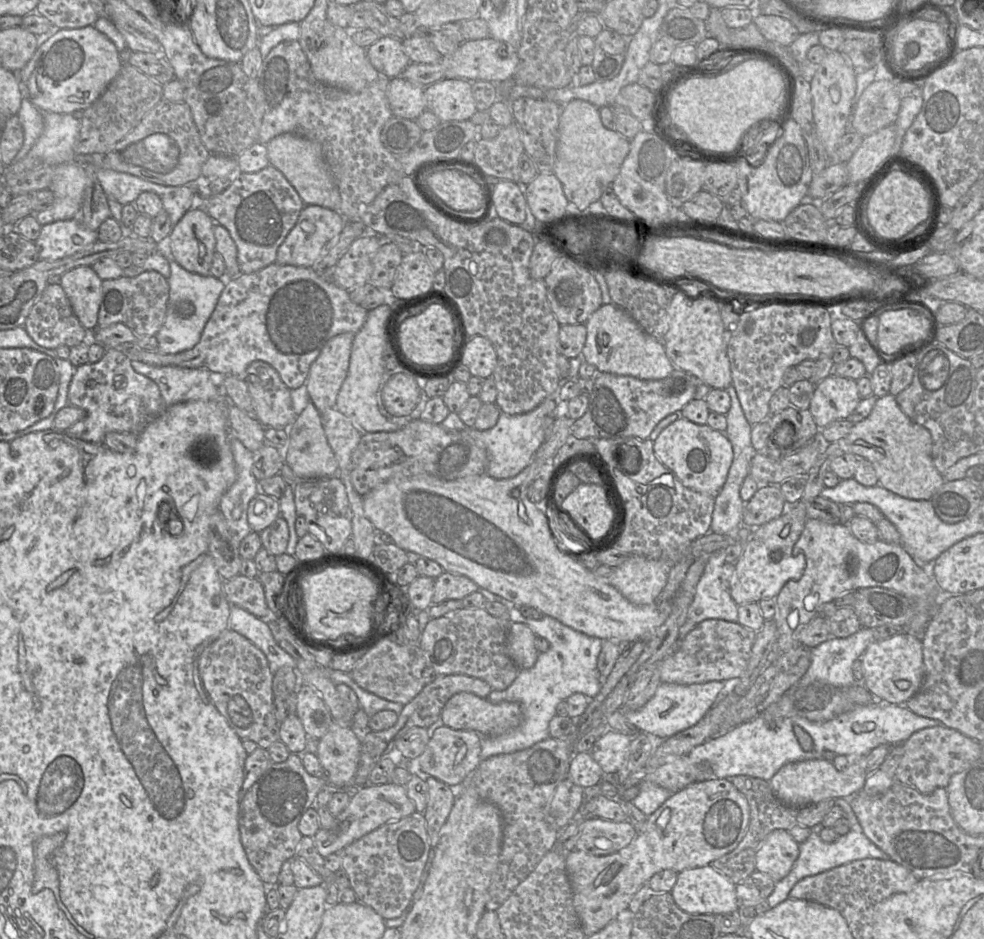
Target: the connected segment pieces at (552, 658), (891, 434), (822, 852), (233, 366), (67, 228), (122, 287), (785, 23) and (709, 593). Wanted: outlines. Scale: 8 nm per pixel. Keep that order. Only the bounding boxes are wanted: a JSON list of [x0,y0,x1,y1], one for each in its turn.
[[479,588,603,760],[801,394,944,501],[767,799,890,908],[116,263,368,390],[34,218,98,261],[97,271,169,336],[753,13,800,46],[679,550,738,641]]

